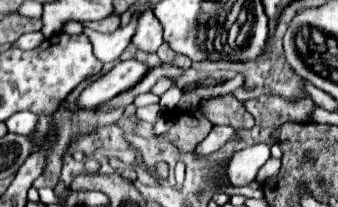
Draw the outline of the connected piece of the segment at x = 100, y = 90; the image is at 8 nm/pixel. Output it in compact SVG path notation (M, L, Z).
M138 59L122 61L110 73L102 75L88 89L84 89L78 99L78 105L82 109L88 109L102 101L108 101L108 99L136 87L136 83L140 83L140 79L144 79L148 71L150 71L148 63L142 63Z

